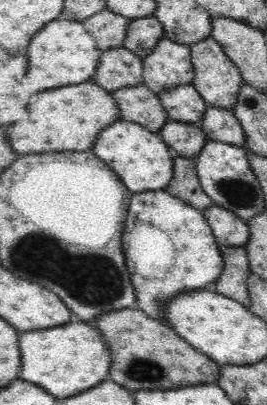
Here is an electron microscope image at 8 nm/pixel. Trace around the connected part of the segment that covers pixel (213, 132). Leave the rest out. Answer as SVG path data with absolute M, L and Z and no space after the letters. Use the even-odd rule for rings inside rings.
M207 106L203 117L197 124L201 126L207 139L239 147L243 147L246 143L247 137L232 110Z

